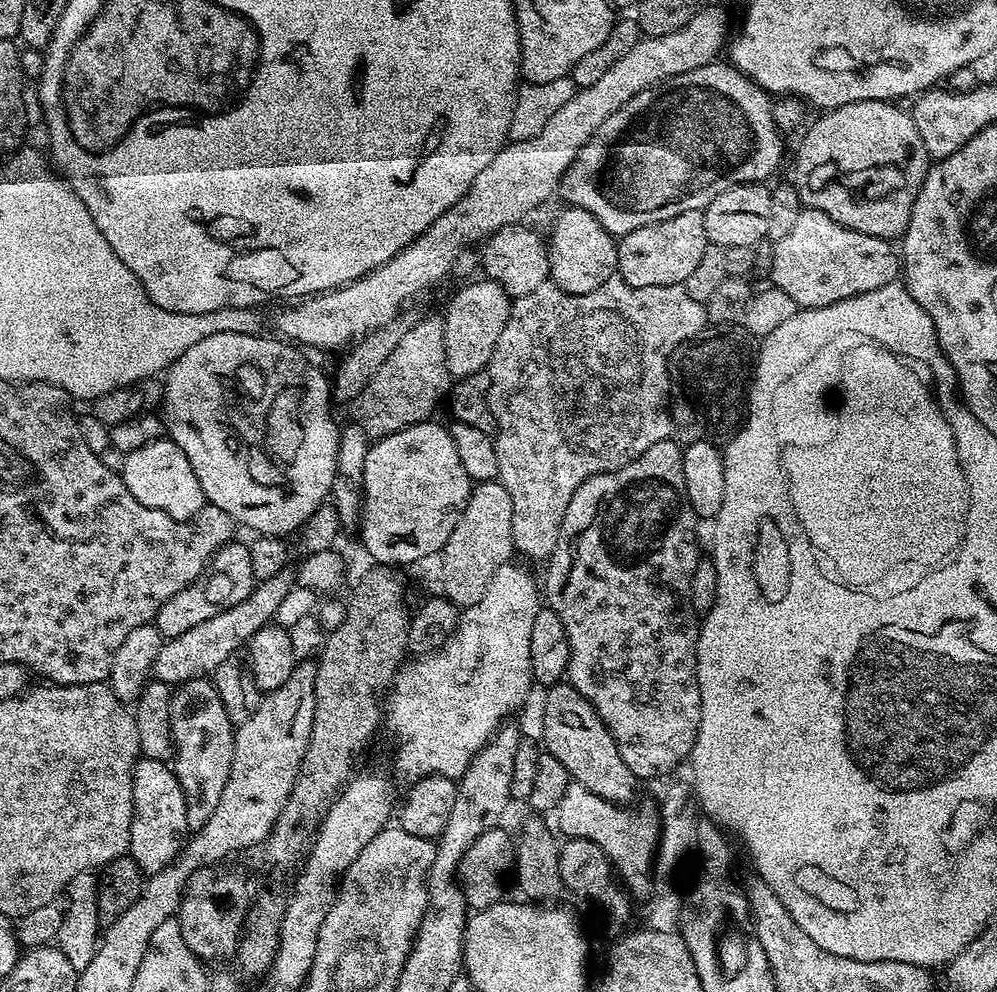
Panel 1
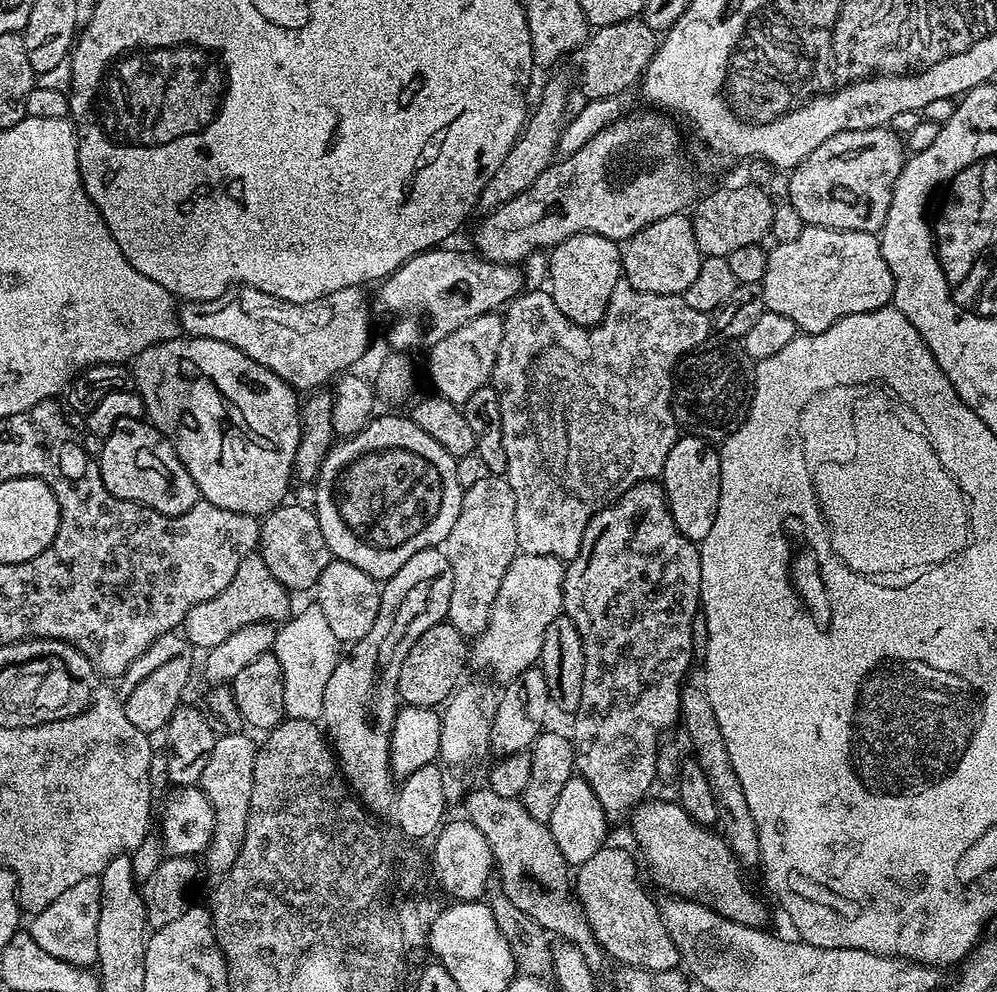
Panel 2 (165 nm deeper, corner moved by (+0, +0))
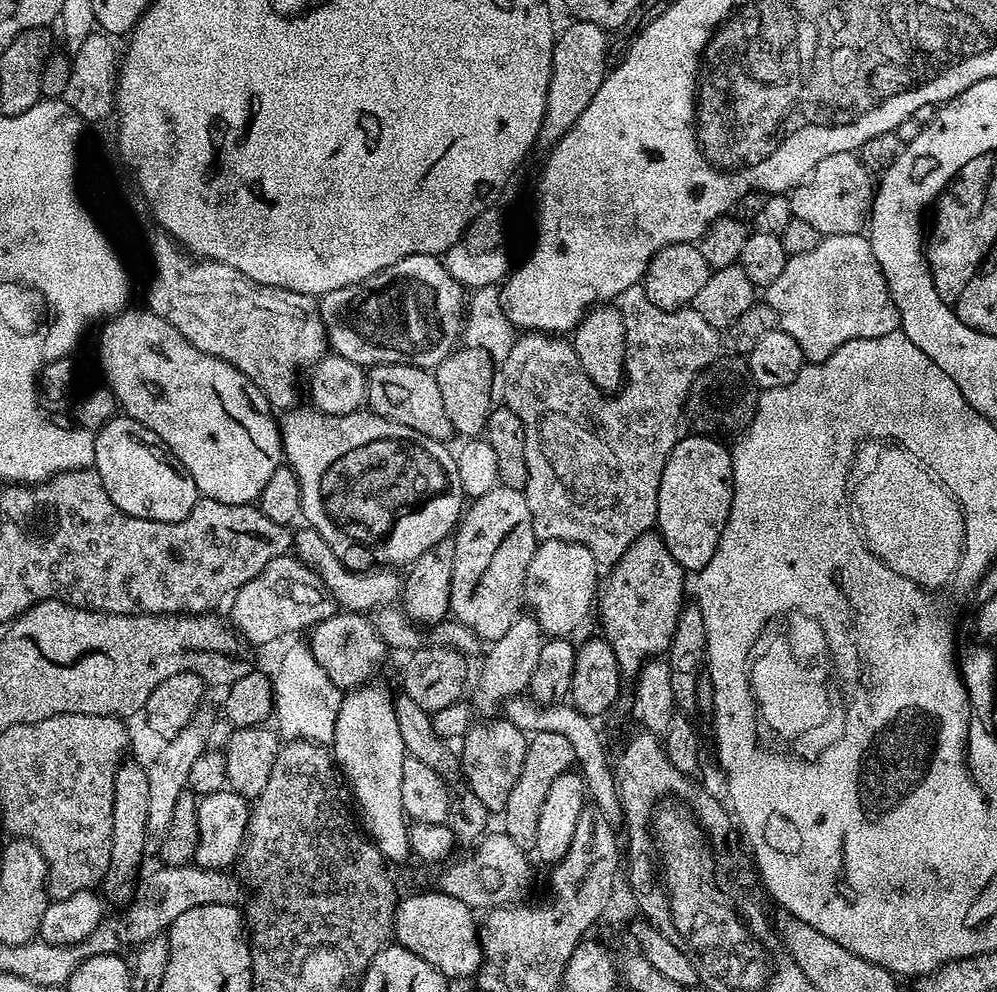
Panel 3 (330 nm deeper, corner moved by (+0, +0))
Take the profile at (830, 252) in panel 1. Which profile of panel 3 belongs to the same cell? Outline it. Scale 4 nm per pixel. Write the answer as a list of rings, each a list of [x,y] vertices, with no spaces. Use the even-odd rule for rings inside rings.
[[[864,234],[825,236],[814,250],[789,256],[786,266],[782,266],[782,274],[778,274],[778,279],[770,282],[766,290],[766,303],[772,307],[774,314],[778,314],[779,331],[790,334],[790,338],[798,342],[805,361],[813,363],[823,363],[846,342],[882,338],[900,327],[900,315],[892,304],[882,266],[878,266],[878,258],[874,258],[871,239]]]

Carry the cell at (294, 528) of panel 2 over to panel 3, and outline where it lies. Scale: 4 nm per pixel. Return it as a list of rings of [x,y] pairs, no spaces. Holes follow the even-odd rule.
[[[311,526],[297,527],[294,532],[294,555],[297,560],[310,566],[320,575],[322,582],[328,588],[328,593],[336,599],[341,609],[349,612],[369,613],[371,610],[392,606],[401,599],[402,580],[395,576],[393,569],[388,566],[377,566],[367,572],[351,572],[330,550],[326,538],[318,534]]]

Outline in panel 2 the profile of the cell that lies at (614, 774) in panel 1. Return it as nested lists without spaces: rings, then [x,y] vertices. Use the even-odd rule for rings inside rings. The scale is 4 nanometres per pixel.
[[[645,799],[631,813],[632,836],[648,863],[648,872],[660,890],[704,904],[736,924],[764,928],[768,908],[752,893],[745,869],[719,831],[694,822],[679,802]]]

